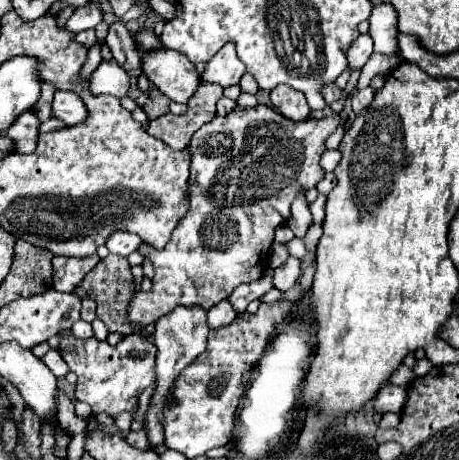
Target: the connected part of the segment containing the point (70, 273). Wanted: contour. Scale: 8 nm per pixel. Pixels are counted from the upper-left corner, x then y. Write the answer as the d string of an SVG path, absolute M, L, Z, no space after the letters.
M92 254L88 258L64 258L64 256L54 256L52 266L54 266L54 288L60 292L72 292L82 278L96 268L100 262L98 254Z

